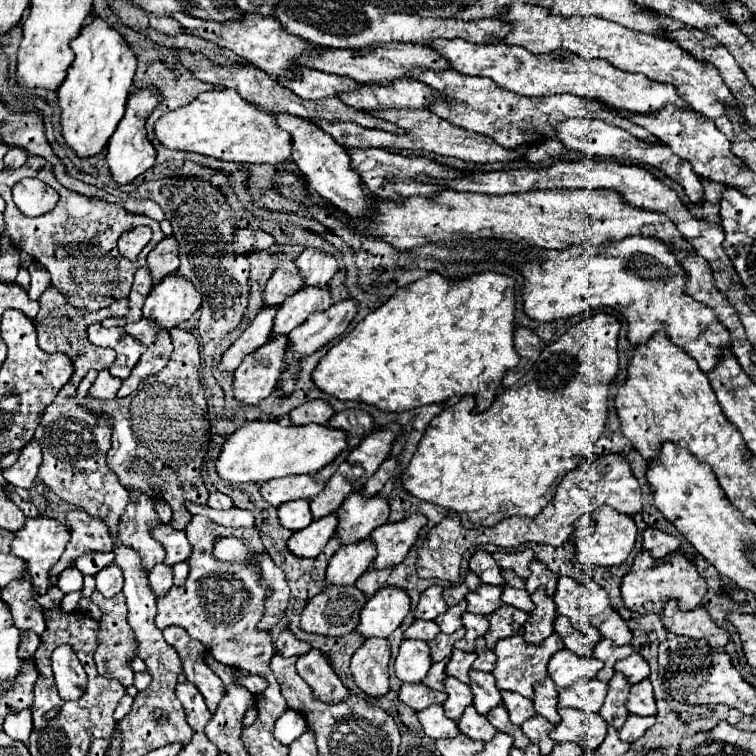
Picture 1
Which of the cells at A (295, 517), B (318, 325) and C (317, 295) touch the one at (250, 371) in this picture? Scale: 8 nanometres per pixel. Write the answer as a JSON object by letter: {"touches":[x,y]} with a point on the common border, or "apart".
{"A":"apart","B":{"touches":[283,362]},"C":{"touches":[278,335]}}

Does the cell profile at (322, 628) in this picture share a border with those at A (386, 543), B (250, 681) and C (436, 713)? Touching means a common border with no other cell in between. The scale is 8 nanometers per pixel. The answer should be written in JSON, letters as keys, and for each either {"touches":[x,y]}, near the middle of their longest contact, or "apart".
{"A":"apart","B":"apart","C":"apart"}

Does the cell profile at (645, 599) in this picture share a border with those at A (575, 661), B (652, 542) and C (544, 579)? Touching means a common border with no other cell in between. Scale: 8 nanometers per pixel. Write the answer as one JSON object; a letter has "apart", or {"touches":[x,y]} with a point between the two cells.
{"A":"apart","B":{"touches":[661,558]},"C":"apart"}

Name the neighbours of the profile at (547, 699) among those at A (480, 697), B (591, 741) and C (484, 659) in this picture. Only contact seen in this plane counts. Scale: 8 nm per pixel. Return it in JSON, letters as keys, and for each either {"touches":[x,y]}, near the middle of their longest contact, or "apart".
{"A":"apart","B":{"touches":[559,716]},"C":"apart"}

